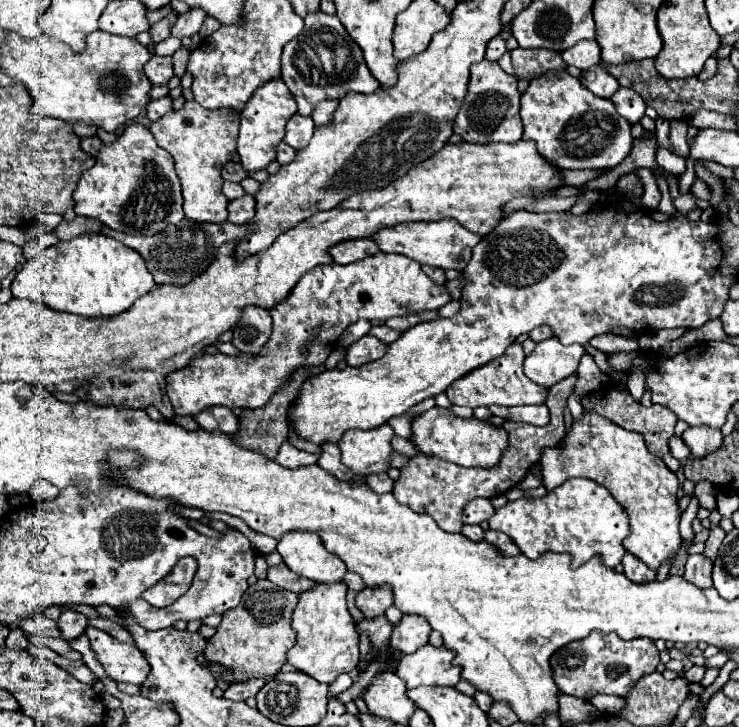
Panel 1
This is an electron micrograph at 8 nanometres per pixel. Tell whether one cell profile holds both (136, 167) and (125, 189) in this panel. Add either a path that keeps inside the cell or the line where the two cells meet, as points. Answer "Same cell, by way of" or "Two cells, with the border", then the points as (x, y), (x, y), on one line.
Same cell, by way of (128, 177)

